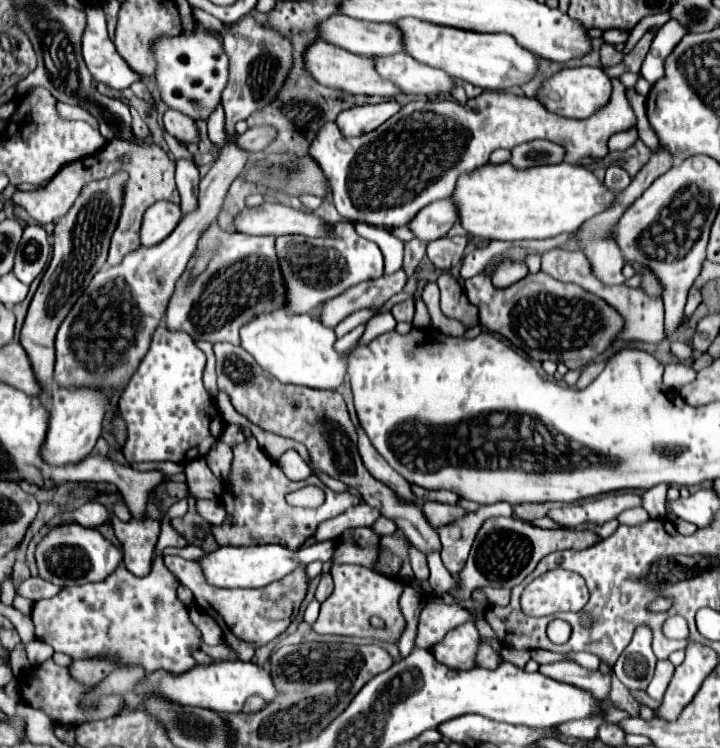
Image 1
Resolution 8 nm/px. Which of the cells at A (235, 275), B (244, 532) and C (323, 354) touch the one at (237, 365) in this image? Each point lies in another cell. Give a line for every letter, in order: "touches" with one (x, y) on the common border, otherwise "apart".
A: touches (227, 342)
B: touches (357, 493)
C: touches (277, 378)

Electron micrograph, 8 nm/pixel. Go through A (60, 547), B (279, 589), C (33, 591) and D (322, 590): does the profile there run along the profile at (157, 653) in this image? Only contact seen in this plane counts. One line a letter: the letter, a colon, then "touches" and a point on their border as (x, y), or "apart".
A: touches (93, 581)
B: touches (170, 572)
C: touches (48, 597)
D: apart

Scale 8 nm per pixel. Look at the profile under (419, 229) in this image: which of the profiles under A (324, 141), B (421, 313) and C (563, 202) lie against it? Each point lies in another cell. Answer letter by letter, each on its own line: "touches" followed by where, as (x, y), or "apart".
A: touches (425, 206)
B: apart
C: touches (454, 208)

